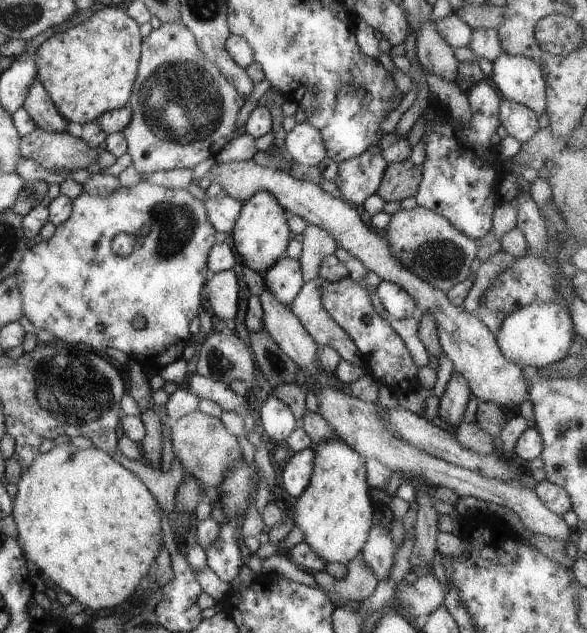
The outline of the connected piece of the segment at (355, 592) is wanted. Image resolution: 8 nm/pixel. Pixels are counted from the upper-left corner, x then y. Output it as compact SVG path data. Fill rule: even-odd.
M363 555L351 559L347 563L347 575L343 579L334 579L325 570L313 571L311 575L315 577L318 588L329 593L335 593L339 601L364 601L371 597L377 589L379 581L375 579L375 573L363 563Z

